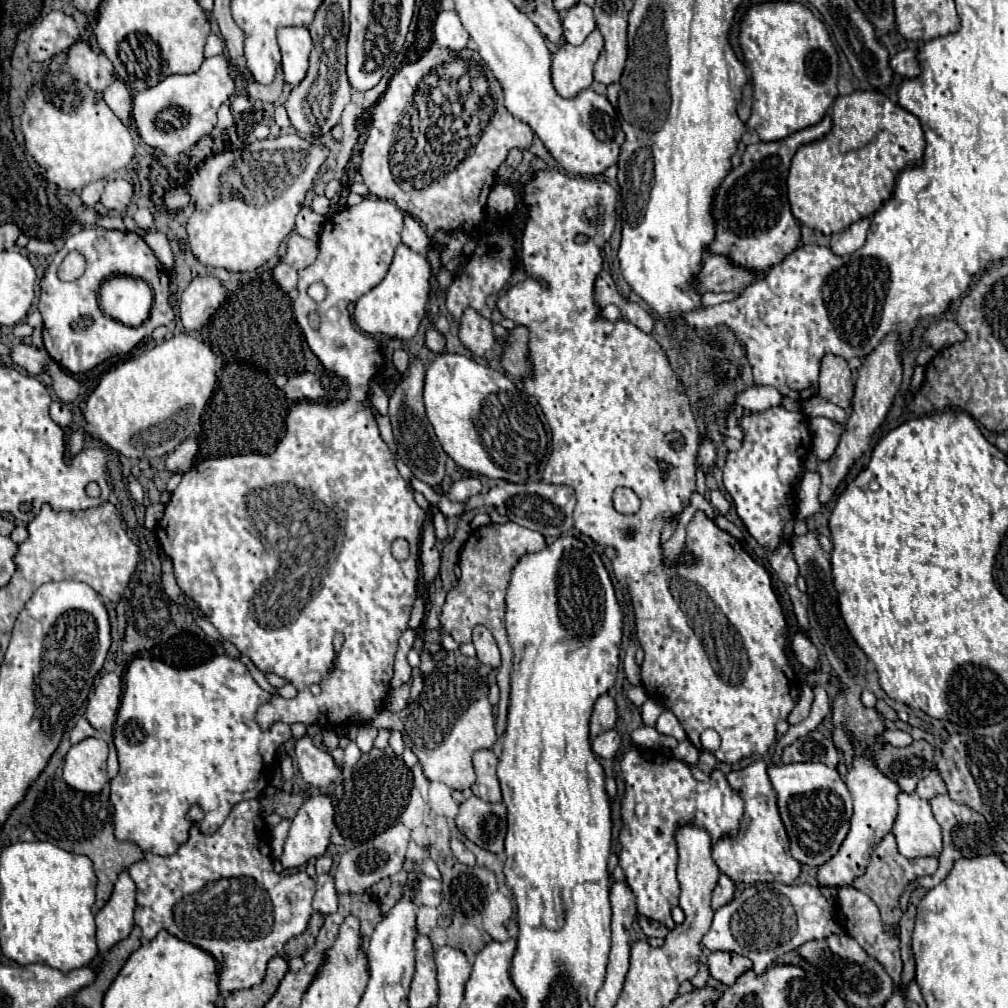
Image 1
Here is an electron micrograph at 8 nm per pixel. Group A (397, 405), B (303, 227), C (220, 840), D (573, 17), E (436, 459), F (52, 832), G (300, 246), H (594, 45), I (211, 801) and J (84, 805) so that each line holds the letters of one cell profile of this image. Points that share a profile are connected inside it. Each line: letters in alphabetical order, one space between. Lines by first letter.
A E
B
C
D
F J
G
H
I

